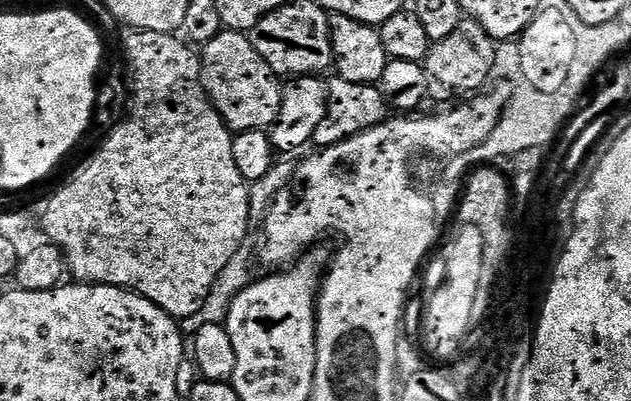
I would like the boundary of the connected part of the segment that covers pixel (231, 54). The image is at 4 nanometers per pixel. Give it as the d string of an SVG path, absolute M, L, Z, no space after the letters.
M224 30L201 48L203 88L232 133L270 129L281 110L284 85L274 70L253 50L250 35Z

